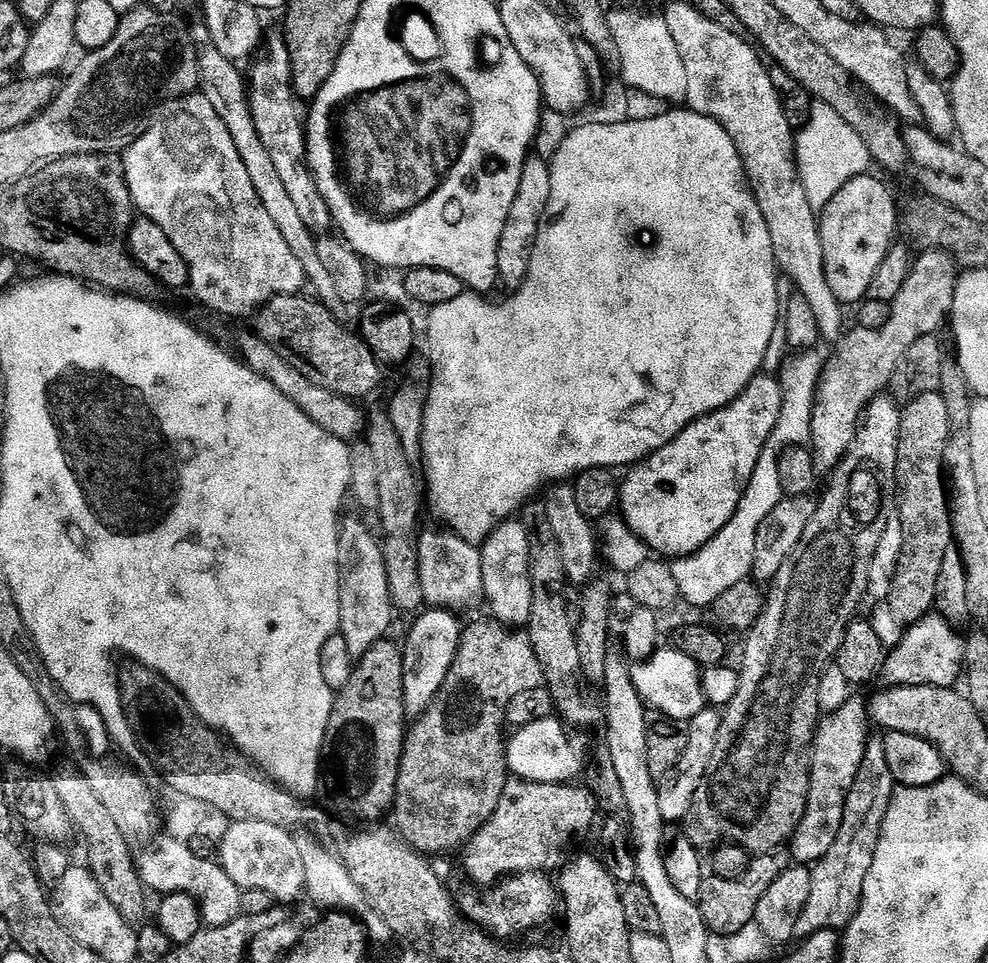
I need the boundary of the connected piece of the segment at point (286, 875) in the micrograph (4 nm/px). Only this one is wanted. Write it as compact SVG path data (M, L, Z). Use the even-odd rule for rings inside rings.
M232 822L225 837L218 843L219 866L245 893L265 892L276 899L273 901L289 906L299 896L305 895L303 868L296 840L290 835L289 829L279 828L269 822Z

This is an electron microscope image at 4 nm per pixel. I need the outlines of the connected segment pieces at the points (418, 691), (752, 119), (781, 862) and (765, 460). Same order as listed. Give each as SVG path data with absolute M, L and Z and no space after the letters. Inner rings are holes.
M440 610L427 611L426 616L420 616L412 624L412 629L408 632L408 641L403 641L402 651L404 653L404 677L402 686L404 687L404 710L409 717L415 718L428 709L430 702L438 694L442 682L446 682L446 674L456 657L456 651L460 645L462 626L449 613Z
M688 4L663 9L662 15L670 38L674 38L674 46L678 46L682 66L686 66L687 107L693 112L714 118L726 130L726 134L730 134L744 163L744 173L748 176L752 197L755 199L760 196L758 210L764 208L762 218L768 216L768 200L772 200L772 208L804 208L804 216L796 216L796 220L804 220L804 228L813 228L818 224L818 216L809 202L806 202L806 190L802 190L802 182L796 169L794 130L784 117L781 93L776 93L775 82L768 77L763 62L756 57L757 49L751 43L748 45L746 41L739 40L734 33L727 32L722 25L699 16Z
M785 853L760 854L749 863L747 871L738 881L719 879L711 874L703 877L699 887L698 905L708 930L718 936L730 935L753 923L762 895L766 894L766 890L789 867L789 864L789 857Z
M767 448L760 455L760 463L756 465L755 475L749 480L747 490L739 500L738 510L735 511L730 522L694 555L675 559L671 563L679 597L684 602L686 600L696 608L713 607L715 600L724 592L751 577L758 528L784 497L778 480L778 454L773 450Z

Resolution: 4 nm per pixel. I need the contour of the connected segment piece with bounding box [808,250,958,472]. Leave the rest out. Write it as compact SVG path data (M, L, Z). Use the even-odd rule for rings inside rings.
M928 250L919 259L913 261L910 274L898 296L889 304L890 318L878 330L870 330L859 326L839 337L832 349L832 354L826 362L819 382L814 390L812 410L808 417L810 424L810 451L814 465L819 470L835 469L842 461L856 438L863 414L867 408L891 385L894 370L900 365L906 351L914 346L920 338L937 335L941 326L949 319L953 305L954 289L958 281L957 265L949 253L942 250Z

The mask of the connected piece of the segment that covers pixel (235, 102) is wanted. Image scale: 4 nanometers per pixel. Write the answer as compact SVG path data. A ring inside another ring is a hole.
M215 50L200 52L200 79L203 91L208 99L222 110L223 118L234 138L234 146L238 148L238 154L246 166L246 174L250 174L250 182L254 184L254 190L258 194L266 214L270 214L274 226L280 231L282 238L286 240L286 246L290 246L290 254L294 254L294 258L298 258L307 279L316 282L320 279L321 271L321 263L316 257L317 241L312 241L312 236L308 233L307 228L309 225L299 217L294 202L290 200L290 196L286 192L286 186L279 180L274 162L271 160L271 154L264 148L260 136L255 130L249 108L249 89L246 87L245 77L240 77L240 72L236 68L239 67L220 52Z

